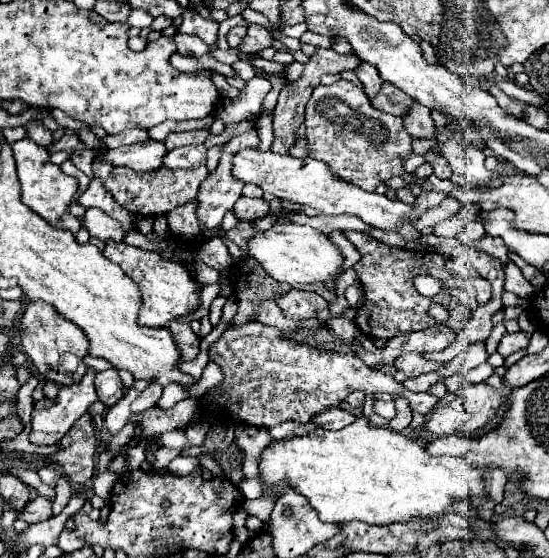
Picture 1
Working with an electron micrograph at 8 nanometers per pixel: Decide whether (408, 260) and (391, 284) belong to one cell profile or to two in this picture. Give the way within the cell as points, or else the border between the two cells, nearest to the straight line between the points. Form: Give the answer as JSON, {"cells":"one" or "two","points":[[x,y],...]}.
{"cells":"one","points":[[398,271]]}

